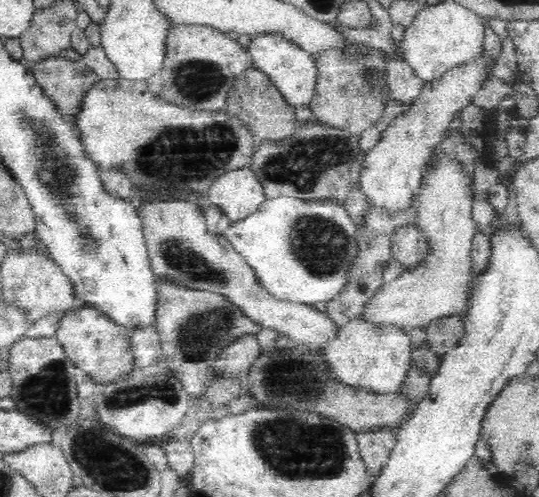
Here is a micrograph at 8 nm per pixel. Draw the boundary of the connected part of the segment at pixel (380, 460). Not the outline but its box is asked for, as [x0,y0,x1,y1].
[356,425,398,475]

